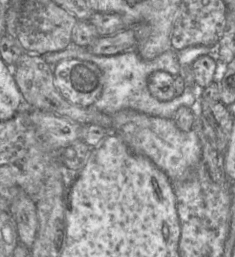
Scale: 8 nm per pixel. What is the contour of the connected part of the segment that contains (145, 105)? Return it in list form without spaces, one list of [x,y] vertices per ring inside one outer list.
[[[71,43],[64,50],[46,53],[42,57],[51,66],[55,66],[58,62],[66,59],[79,59],[95,64],[102,72],[102,91],[97,101],[89,107],[94,107],[109,115],[124,109],[132,109],[149,116],[172,119],[179,107],[191,108],[197,99],[197,85],[196,87],[185,87],[181,95],[175,96],[169,101],[156,99],[148,89],[148,78],[153,72],[166,71],[173,77],[180,74],[180,64],[173,49],[160,54],[153,60],[144,60],[136,51],[127,51],[110,56],[97,56],[92,54],[88,48]]]

